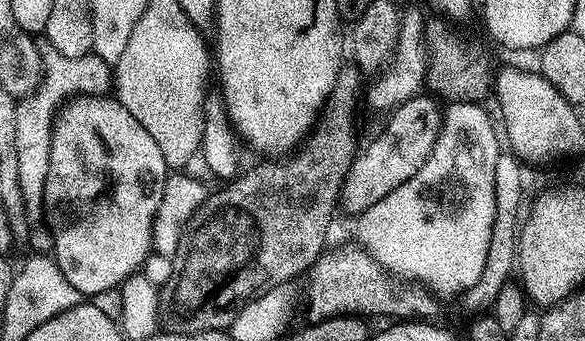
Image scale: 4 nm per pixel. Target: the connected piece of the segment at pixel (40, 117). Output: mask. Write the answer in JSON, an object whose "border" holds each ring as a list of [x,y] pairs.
{"border":[[[49,48],[44,51],[43,57],[45,59],[45,73],[41,85],[28,98],[20,99],[20,102],[25,105],[25,130],[21,130],[21,152],[29,152],[31,154],[29,158],[25,158],[25,160],[29,160],[29,164],[33,164],[35,160],[39,160],[37,164],[49,166],[49,161],[51,160],[53,119],[57,117],[61,107],[74,96],[108,95],[111,90],[111,68],[108,63],[92,52],[78,58],[67,58]]]}

